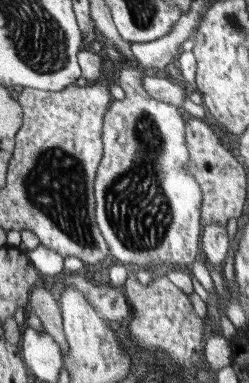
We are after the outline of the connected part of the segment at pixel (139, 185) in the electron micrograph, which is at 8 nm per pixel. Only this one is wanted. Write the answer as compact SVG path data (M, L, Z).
M121 67L118 74L113 75L114 82L118 83L125 91L125 98L123 100L113 100L108 111L105 112L103 118L103 131L102 140L104 143L103 148L103 159L99 164L99 169L97 169L97 179L95 179L94 191L95 191L95 218L98 228L103 233L105 241L107 241L108 249L119 262L126 264L128 266L133 266L134 268L148 269L164 263L171 263L178 268L183 265L188 265L191 267L193 262L198 259L198 253L201 251L200 244L198 243L198 237L201 237L202 232L202 219L201 219L201 204L202 204L202 191L199 182L192 177L191 173L188 172L186 165L190 161L189 150L186 144L186 121L179 113L179 109L175 104L168 104L157 99L153 99L142 86L142 71L136 67Z

